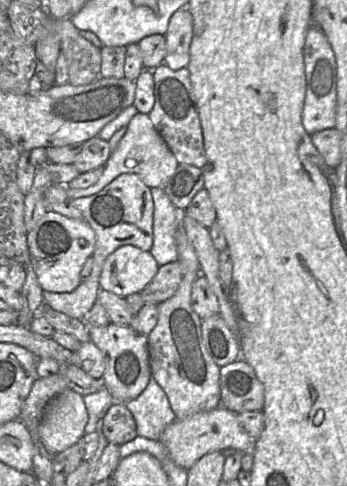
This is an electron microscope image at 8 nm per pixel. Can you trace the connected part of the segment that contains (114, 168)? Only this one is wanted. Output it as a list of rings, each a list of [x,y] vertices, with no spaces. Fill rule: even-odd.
[[[137,113],[127,125],[118,147],[111,152],[98,182],[85,189],[72,189],[66,186],[66,192],[70,199],[91,196],[124,173],[136,174],[150,189],[163,187],[174,174],[178,165],[176,157],[155,129],[149,116]]]

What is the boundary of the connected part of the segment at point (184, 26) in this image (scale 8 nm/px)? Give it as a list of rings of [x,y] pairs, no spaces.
[[[186,6],[181,7],[172,15],[164,37],[166,55],[163,64],[172,70],[187,67],[193,37],[193,18]]]

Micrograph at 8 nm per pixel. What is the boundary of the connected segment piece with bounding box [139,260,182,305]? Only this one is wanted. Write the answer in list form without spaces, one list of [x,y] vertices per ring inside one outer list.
[[[177,260],[159,266],[152,281],[139,293],[144,304],[160,304],[170,298],[182,281],[182,267]]]

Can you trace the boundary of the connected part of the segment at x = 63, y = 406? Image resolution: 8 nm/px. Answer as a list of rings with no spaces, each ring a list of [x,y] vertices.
[[[72,389],[51,399],[44,408],[39,435],[46,450],[56,455],[78,443],[85,434],[88,414],[83,396]]]

